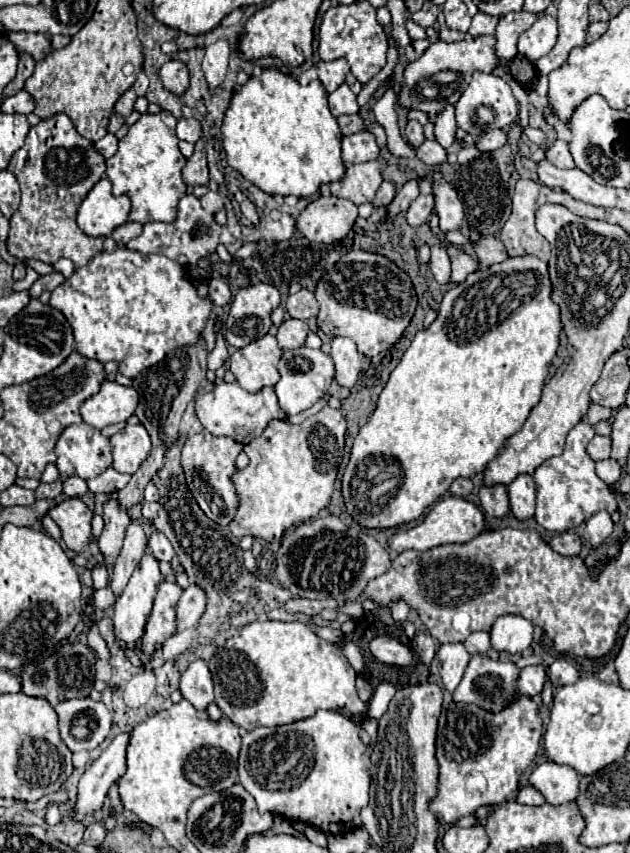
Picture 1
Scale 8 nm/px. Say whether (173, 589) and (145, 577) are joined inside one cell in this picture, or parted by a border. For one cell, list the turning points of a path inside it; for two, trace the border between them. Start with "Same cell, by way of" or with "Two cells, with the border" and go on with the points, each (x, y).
Two cells, with the border (138, 649), (138, 642), (139, 639), (141, 639), (142, 637), (143, 631), (145, 630), (147, 619), (151, 614), (159, 583), (162, 583), (163, 580)

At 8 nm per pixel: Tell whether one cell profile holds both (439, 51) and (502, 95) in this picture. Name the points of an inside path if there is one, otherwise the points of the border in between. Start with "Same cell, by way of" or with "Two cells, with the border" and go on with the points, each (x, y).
Two cells, with the border (454, 105), (463, 94), (463, 91), (469, 86), (473, 73), (483, 72), (491, 74)

